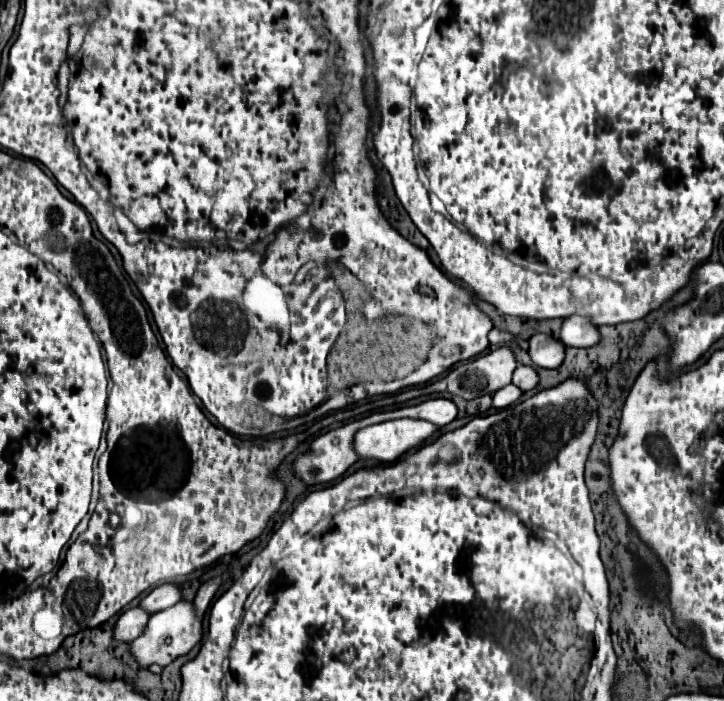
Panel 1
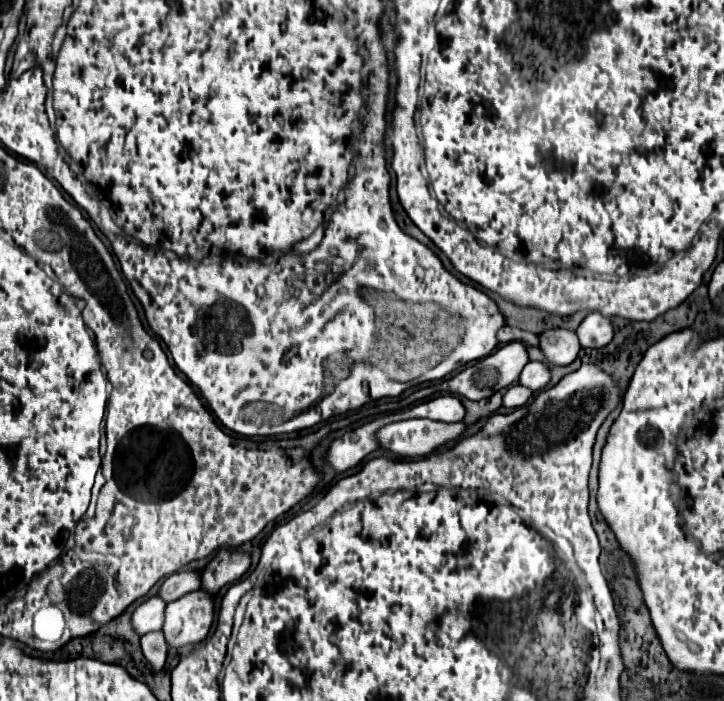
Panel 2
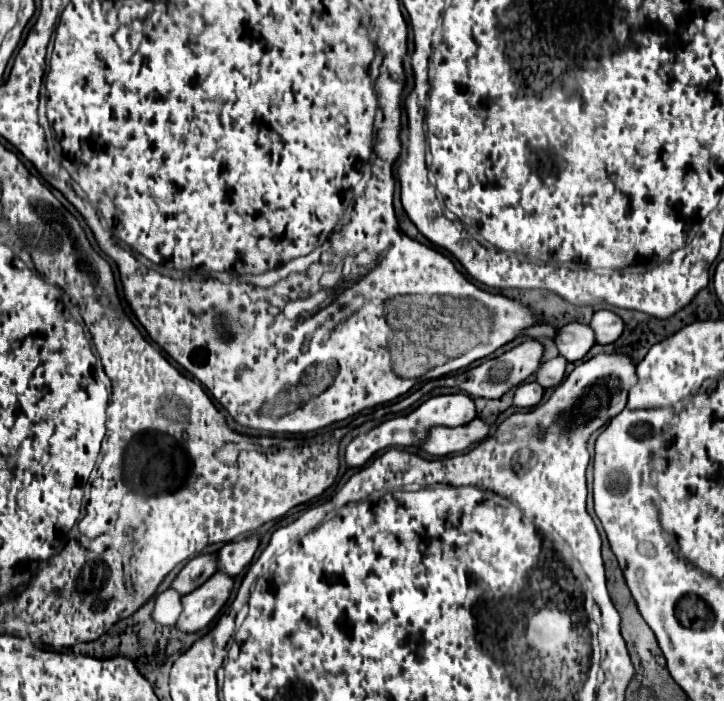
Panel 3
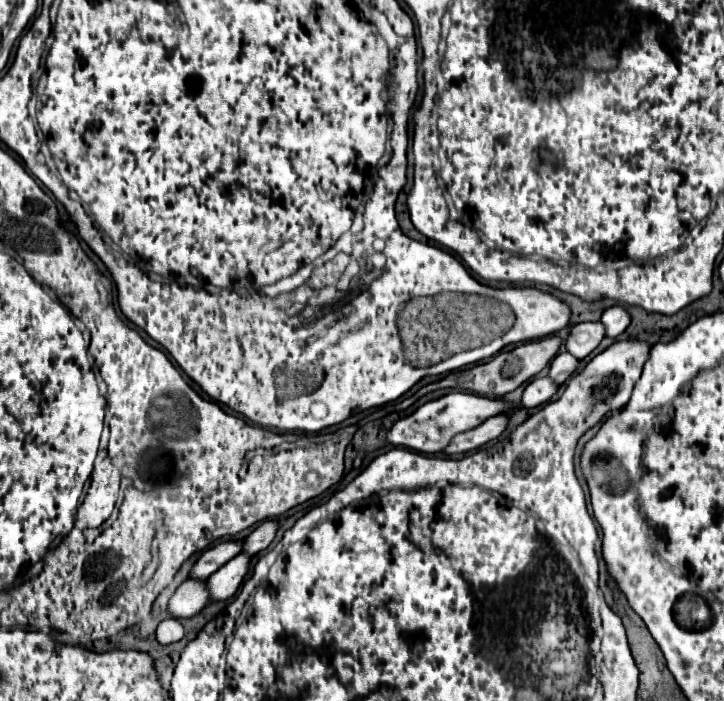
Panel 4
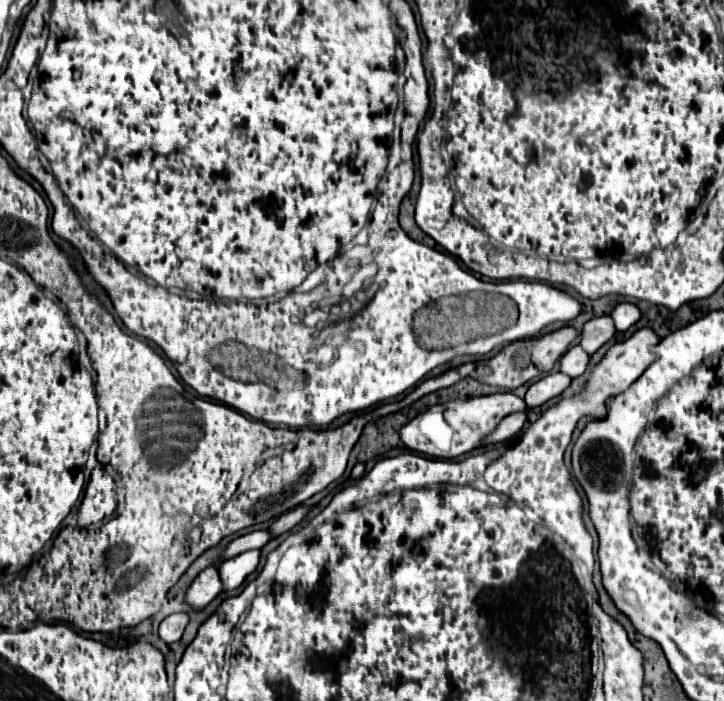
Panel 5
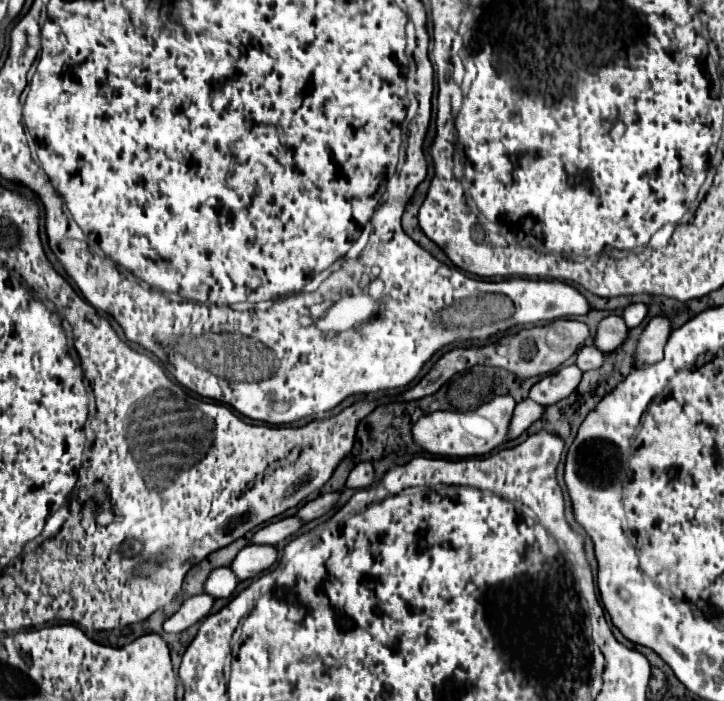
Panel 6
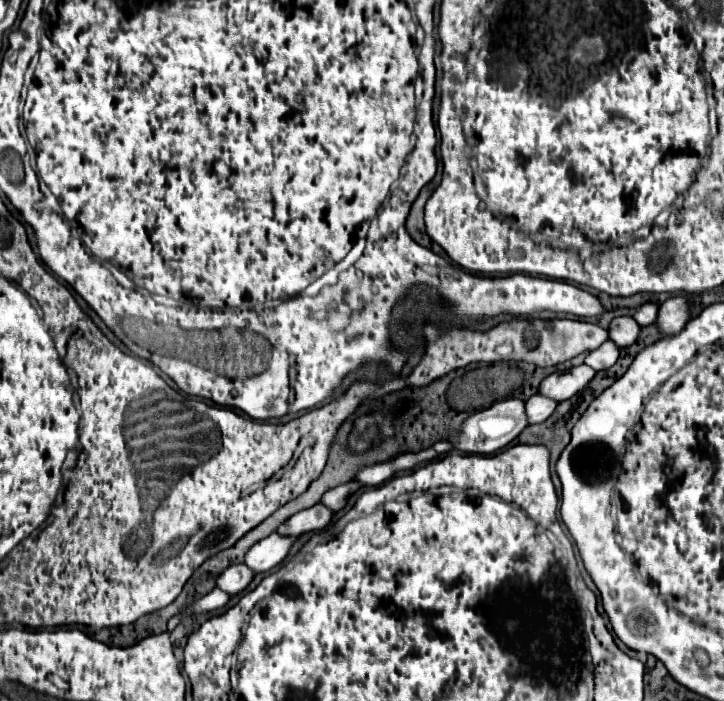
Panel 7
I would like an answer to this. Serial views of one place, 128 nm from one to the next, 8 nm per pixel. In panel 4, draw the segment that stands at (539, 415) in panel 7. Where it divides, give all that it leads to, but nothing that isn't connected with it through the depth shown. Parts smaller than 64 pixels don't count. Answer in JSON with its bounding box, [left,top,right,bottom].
[446,414,510,454]

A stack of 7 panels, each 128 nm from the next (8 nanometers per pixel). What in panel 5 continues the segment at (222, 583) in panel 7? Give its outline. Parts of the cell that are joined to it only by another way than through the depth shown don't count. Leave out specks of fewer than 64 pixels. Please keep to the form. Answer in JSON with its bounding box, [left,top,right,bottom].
[186,568,224,610]

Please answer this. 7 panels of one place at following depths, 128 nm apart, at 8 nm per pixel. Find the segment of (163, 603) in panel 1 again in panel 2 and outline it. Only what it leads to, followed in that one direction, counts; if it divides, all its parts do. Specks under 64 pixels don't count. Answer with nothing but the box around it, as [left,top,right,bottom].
[160,570,202,602]

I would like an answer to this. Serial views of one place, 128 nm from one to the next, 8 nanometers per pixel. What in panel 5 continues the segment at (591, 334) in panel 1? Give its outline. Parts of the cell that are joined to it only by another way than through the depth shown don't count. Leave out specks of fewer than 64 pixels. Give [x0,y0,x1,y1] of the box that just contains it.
[612,302,640,332]

